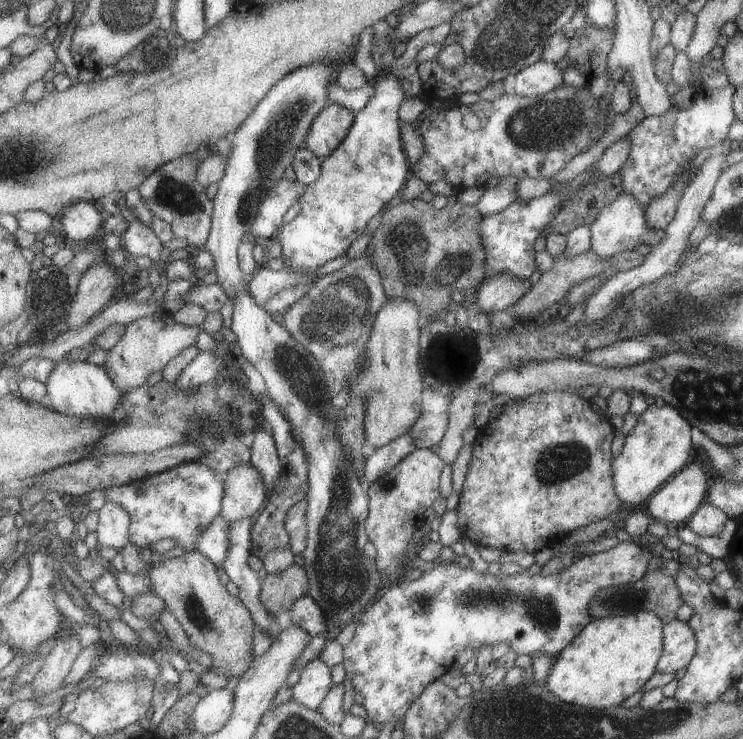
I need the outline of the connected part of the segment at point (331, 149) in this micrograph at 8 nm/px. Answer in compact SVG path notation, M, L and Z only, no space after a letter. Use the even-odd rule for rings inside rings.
M341 104L329 106L315 120L311 134L307 136L305 148L323 160L329 160L329 156L333 156L351 134L355 120L357 120L357 114L351 108L345 108Z

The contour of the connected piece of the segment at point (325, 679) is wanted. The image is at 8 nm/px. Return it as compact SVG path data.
M313 660L301 676L301 682L295 686L295 700L301 702L305 708L321 712L325 700L329 698L331 690L335 688L333 682L333 668L321 660Z

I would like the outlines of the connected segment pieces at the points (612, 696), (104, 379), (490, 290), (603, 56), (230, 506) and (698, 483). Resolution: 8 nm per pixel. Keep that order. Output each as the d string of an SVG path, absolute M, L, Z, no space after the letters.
M633 612L633 614L623 614L623 616L611 616L611 618L601 618L595 620L577 636L577 640L559 654L555 660L551 674L549 674L549 692L555 694L559 700L589 708L589 710L611 710L619 708L627 696L637 692L649 676L657 670L657 662L661 660L661 618L653 612Z
M67 358L57 362L57 368L51 372L47 380L47 390L49 390L51 406L57 412L75 414L81 418L97 418L97 420L109 420L117 412L123 396L121 388L115 384L107 368L97 366L93 362L77 362Z
M509 272L489 274L487 280L479 288L477 304L483 310L495 314L499 310L513 308L531 290L533 290L533 286L531 286L529 278L517 278L517 276L509 274Z
M611 24L607 28L583 26L571 40L571 50L565 60L561 60L559 68L565 72L569 68L577 68L589 78L607 76L607 56L611 56L617 38L617 26Z
M251 464L225 474L227 496L223 500L223 518L231 524L255 520L269 504L269 490L261 472Z
M689 462L677 476L673 476L647 500L645 512L663 524L677 522L677 526L681 526L703 504L709 480L711 476L701 464Z

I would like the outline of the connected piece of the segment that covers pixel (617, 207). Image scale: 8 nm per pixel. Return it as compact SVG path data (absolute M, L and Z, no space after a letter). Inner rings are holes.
M623 192L623 196L619 196L613 204L609 204L607 208L603 208L603 212L599 214L599 220L591 226L593 228L593 246L591 250L595 250L599 256L603 258L615 258L617 254L629 252L633 248L639 248L641 244L645 246L655 246L657 242L663 240L663 232L661 228L655 228L647 222L647 206L643 206L643 202L639 202L635 196Z

